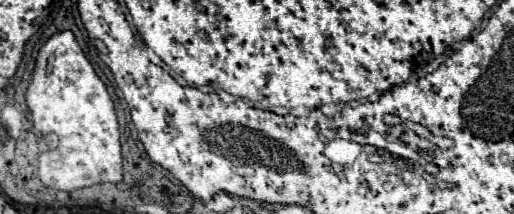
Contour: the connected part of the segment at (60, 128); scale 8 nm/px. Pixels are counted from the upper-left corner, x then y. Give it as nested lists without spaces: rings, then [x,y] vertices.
[[[60,32],[40,48],[26,104],[34,114],[34,132],[58,136],[58,146],[40,154],[40,180],[48,188],[70,192],[98,182],[122,182],[114,104],[72,32]]]

